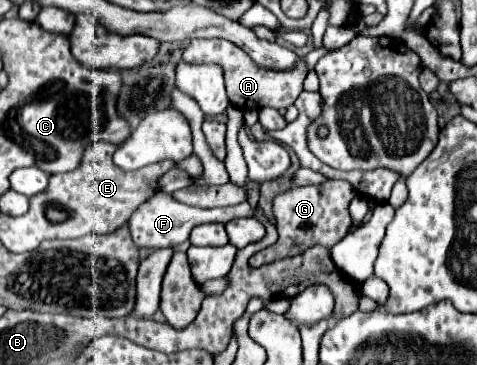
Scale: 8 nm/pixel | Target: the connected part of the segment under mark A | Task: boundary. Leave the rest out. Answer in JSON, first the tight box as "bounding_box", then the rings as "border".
{"bounding_box":[184,40,308,110],"border":[[[192,40],[190,46],[184,50],[184,62],[188,64],[202,64],[202,62],[212,62],[222,66],[224,70],[224,80],[226,80],[226,92],[232,102],[232,106],[240,110],[260,110],[260,108],[276,108],[276,110],[286,110],[302,92],[302,82],[308,74],[304,60],[300,60],[300,66],[296,70],[268,70],[256,66],[248,54],[238,48],[236,44],[228,40]]]}

